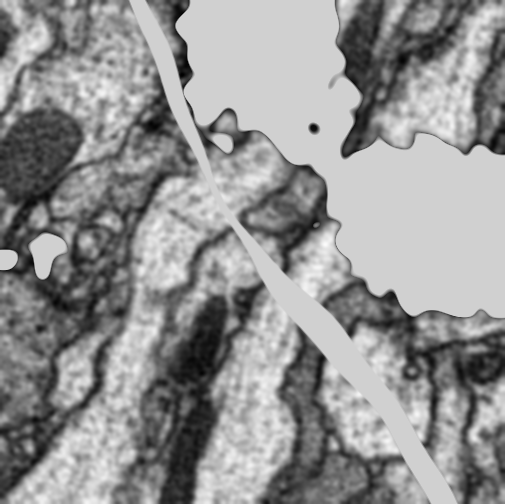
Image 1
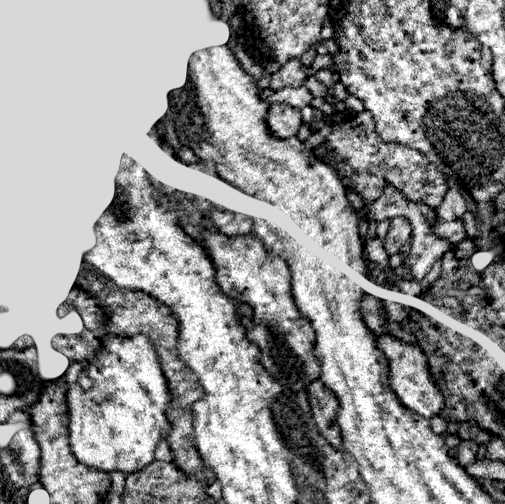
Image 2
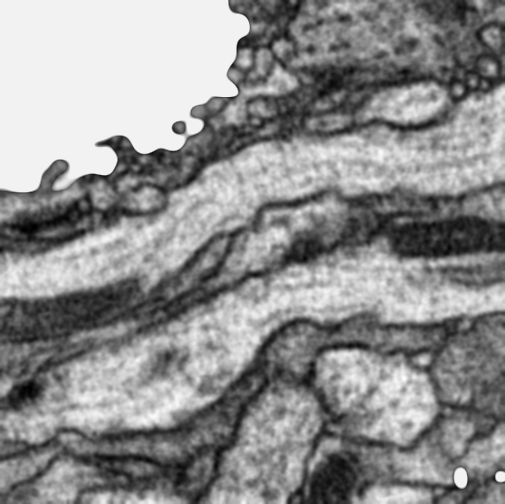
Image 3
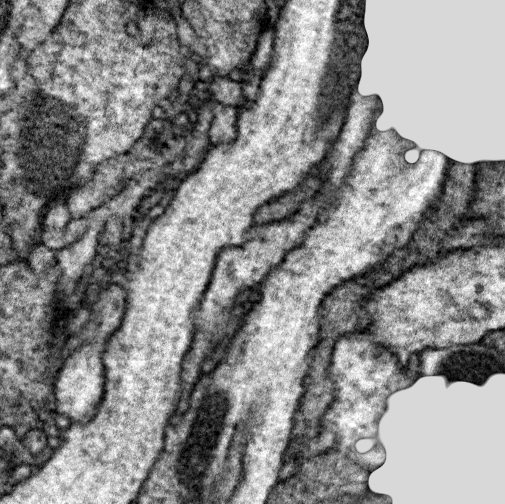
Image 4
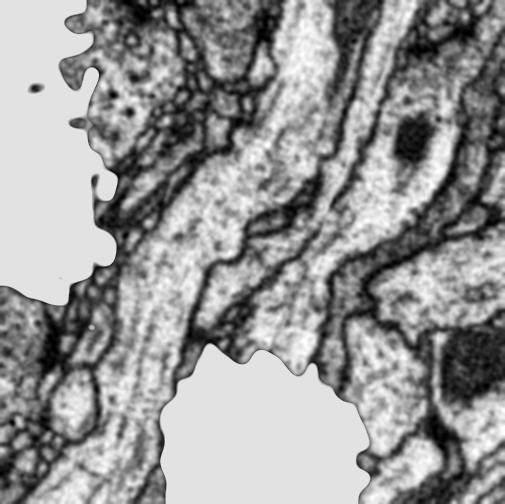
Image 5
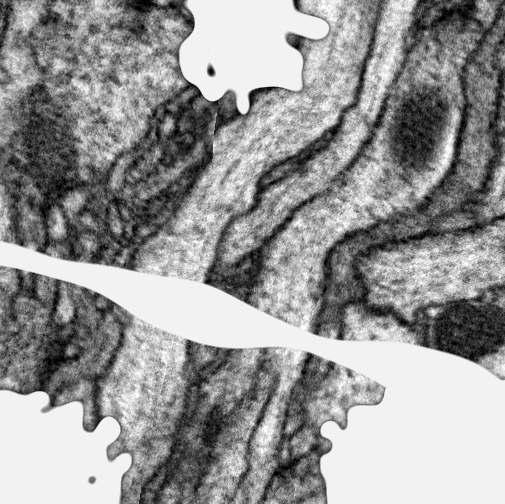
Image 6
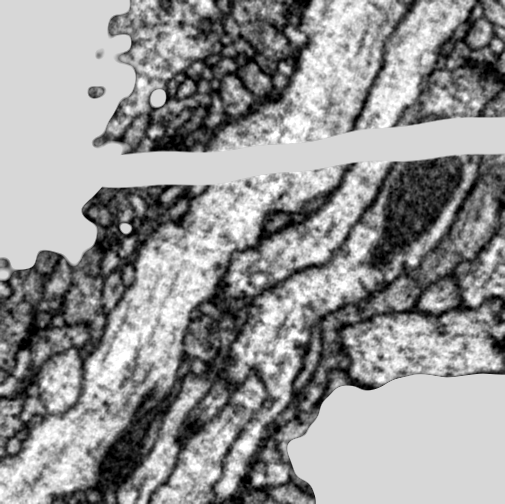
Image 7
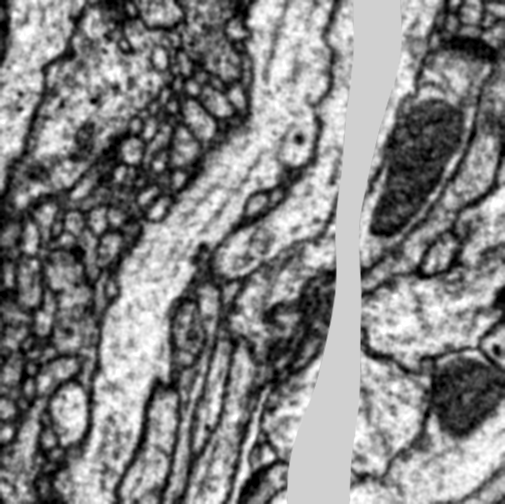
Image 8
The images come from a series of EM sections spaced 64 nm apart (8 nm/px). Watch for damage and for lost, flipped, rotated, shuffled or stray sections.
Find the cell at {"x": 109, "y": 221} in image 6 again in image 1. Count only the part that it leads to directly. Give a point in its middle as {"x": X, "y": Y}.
{"x": 86, "y": 243}

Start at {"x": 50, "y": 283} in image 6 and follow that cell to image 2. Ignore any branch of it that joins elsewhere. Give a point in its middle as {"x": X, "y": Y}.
{"x": 466, "y": 249}

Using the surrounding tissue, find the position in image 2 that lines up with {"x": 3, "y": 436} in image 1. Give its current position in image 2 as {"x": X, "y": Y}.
{"x": 491, "y": 441}

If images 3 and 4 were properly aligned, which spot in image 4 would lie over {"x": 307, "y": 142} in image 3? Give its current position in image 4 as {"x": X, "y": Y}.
{"x": 139, "y": 290}

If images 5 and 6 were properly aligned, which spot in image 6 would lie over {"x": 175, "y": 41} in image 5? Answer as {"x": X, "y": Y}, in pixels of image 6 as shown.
{"x": 185, "y": 29}

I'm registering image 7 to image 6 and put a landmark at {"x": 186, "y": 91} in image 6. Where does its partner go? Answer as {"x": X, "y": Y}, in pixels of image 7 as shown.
{"x": 204, "y": 60}

